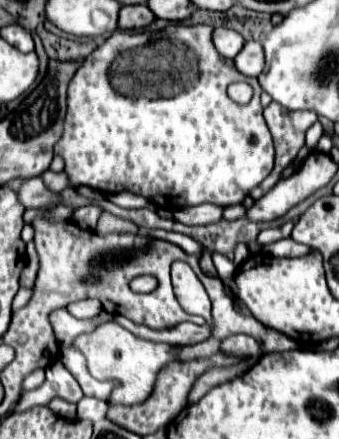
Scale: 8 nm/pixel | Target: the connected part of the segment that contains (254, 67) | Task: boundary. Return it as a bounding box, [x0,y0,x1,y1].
[235,42,265,76]

